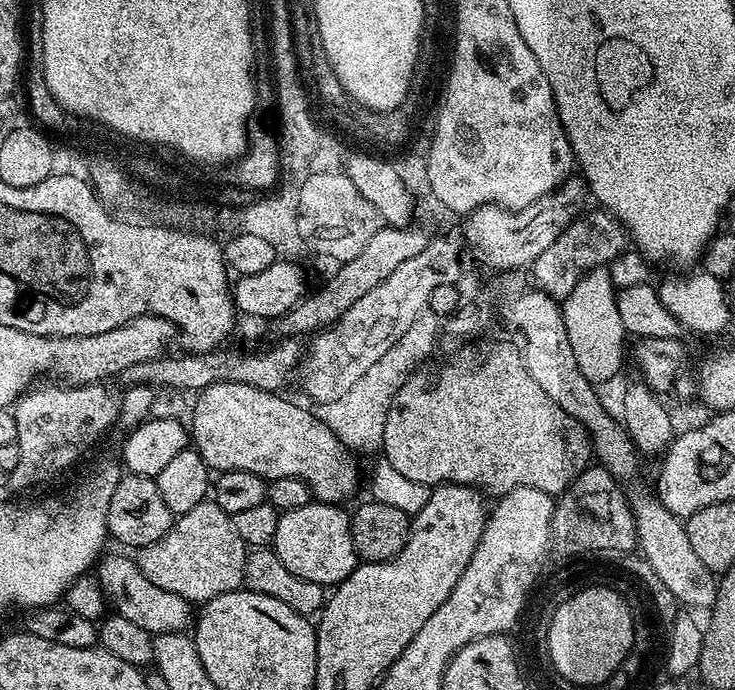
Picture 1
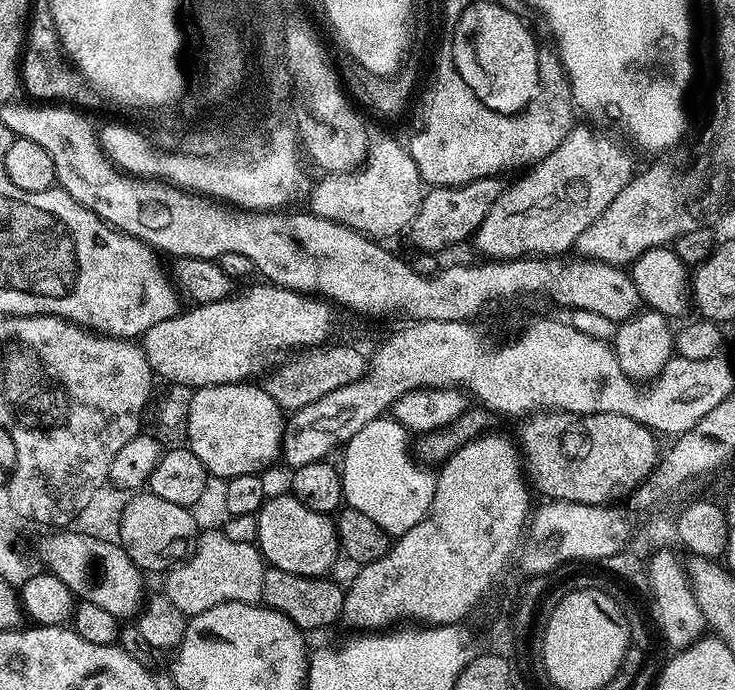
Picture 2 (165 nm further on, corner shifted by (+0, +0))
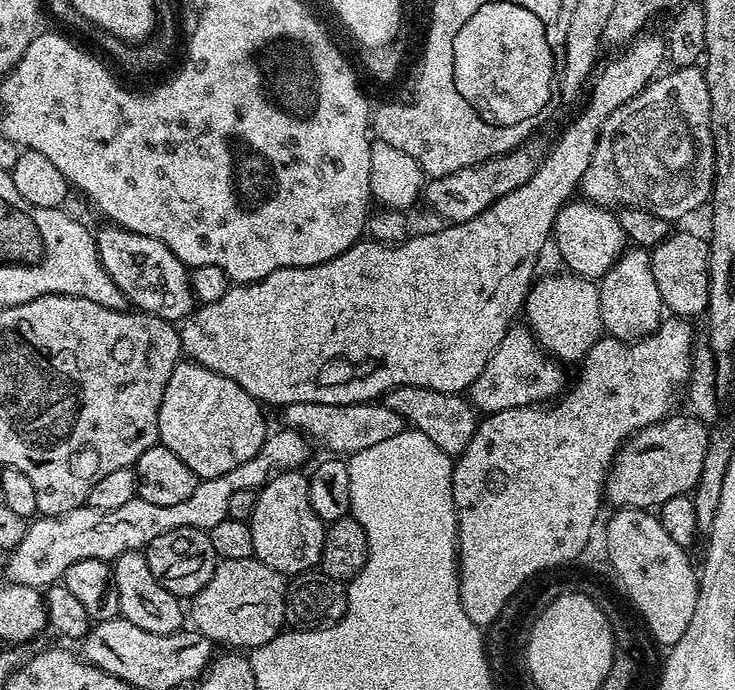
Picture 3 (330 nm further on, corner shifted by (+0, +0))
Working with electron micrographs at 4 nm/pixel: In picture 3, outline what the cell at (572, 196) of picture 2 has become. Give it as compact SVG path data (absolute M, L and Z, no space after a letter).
M693 66L690 68L677 68L670 71L669 76L665 74L657 75L646 87L639 92L630 102L618 106L600 131L600 137L596 143L596 149L592 155L590 166L586 166L586 174L582 181L582 196L591 204L599 204L602 208L616 210L619 208L644 208L650 214L669 222L680 220L683 216L688 216L691 212L696 212L700 207L707 205L712 198L712 183L714 182L714 138L710 130L710 90L706 86L703 67Z

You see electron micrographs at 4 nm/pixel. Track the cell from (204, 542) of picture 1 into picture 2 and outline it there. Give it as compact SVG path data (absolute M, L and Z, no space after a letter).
M223 530L208 532L205 536L203 533L197 539L192 555L167 573L166 595L188 618L202 614L202 610L210 610L210 606L226 602L254 604L263 594L265 571L266 561L256 544L233 542L226 538Z

